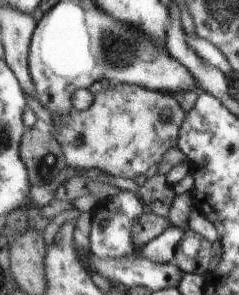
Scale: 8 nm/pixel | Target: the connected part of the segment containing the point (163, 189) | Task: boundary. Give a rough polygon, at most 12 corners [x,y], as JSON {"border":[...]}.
{"border":[[165,175],[149,177],[138,195],[170,223],[176,194]]}

